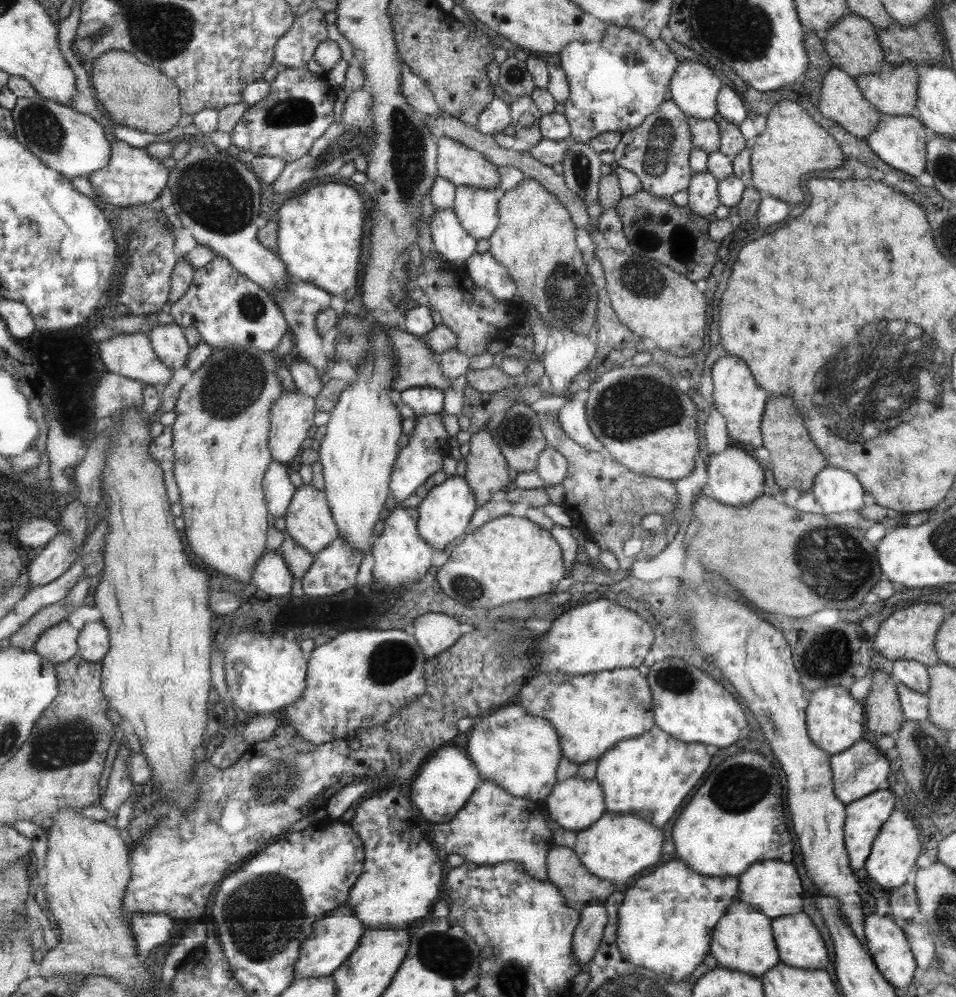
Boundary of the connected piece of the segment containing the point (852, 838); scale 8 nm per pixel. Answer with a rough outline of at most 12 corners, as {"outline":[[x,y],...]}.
{"outline":[[889,789],[849,802],[844,846],[864,868],[880,826],[891,816]]}

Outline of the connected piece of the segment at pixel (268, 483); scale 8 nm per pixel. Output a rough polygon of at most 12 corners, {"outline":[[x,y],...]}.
{"outline":[[271,461],[263,478],[271,520],[283,517],[293,486],[283,463]]}

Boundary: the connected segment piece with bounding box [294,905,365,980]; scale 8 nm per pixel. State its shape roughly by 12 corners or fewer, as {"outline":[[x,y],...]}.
{"outline":[[345,905],[312,923],[295,980],[331,975],[364,924]]}

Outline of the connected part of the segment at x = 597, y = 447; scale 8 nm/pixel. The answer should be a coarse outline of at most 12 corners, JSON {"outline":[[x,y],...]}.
{"outline":[[569,398],[557,412],[572,442],[595,453],[604,446],[588,428],[581,400]]}

